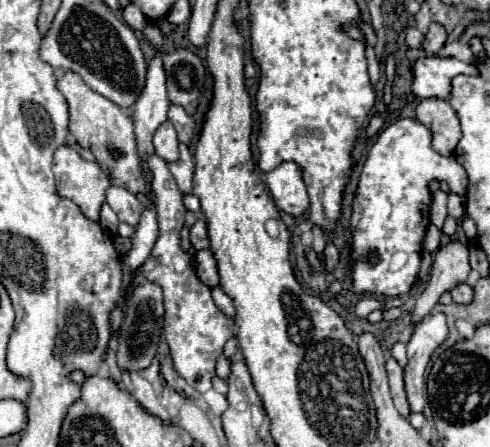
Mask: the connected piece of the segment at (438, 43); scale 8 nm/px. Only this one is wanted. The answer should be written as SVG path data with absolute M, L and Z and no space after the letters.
M431 23L429 25L429 33L423 39L423 49L427 51L427 55L435 55L435 53L441 51L441 47L445 45L445 41L447 41L445 27L439 25L439 23Z

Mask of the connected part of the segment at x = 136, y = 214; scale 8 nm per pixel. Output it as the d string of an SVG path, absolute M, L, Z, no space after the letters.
M111 185L109 191L107 191L107 203L109 203L109 207L117 213L119 221L125 221L125 223L129 223L129 225L137 225L137 223L139 223L143 205L141 205L141 201L139 201L133 193L129 193L127 189Z

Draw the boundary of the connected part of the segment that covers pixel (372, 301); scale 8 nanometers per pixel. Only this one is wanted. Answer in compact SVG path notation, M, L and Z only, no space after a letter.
M363 297L359 303L357 303L357 307L355 307L355 315L357 317L367 317L371 311L375 311L375 309L383 309L383 299L379 299L379 297Z

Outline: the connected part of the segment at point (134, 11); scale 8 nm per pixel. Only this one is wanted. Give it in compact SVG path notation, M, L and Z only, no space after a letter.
M127 5L125 9L123 9L123 19L127 21L127 25L129 27L133 27L133 29L143 29L145 25L147 25L147 19L145 19L145 15L135 7L135 5Z

